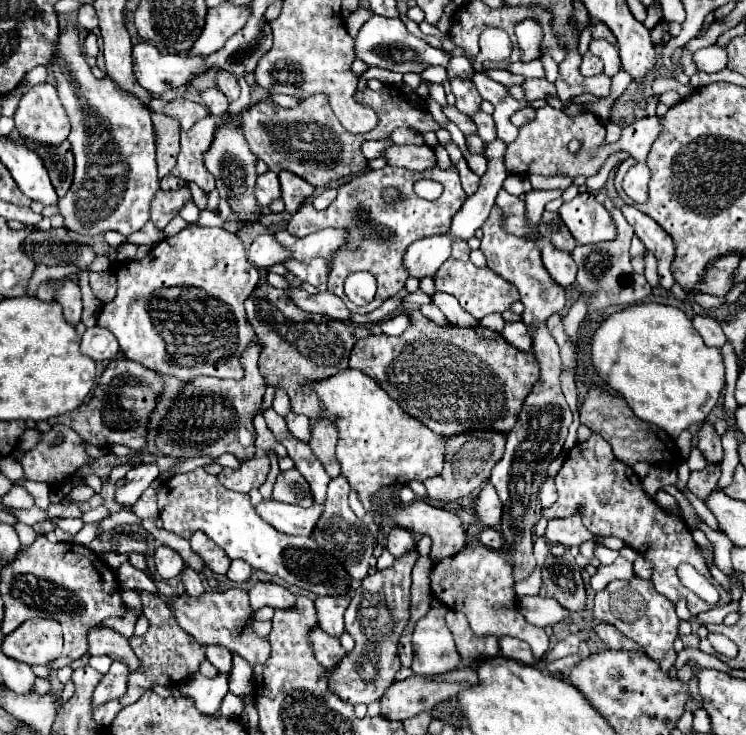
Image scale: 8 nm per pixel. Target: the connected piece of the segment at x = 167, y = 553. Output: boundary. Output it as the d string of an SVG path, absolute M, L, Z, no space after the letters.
M159 546L153 552L153 560L155 560L155 570L163 580L171 580L171 578L179 576L183 572L183 568L185 568L183 558L175 550L171 550L167 546Z

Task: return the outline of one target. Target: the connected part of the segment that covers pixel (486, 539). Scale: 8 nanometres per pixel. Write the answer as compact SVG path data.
M485 528L485 530L481 530L479 540L481 540L481 544L485 544L487 548L505 550L505 540L501 540L501 534L499 534L495 528Z

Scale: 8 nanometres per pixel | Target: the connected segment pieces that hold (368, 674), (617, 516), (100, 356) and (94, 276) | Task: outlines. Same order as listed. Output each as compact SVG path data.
M417 542L413 552L407 552L393 566L377 570L363 580L363 586L355 590L351 604L345 612L345 628L355 638L355 648L341 660L341 664L329 672L329 688L349 704L371 704L381 698L381 692L393 684L397 670L401 668L397 646L403 630L409 624L411 606L411 570L419 558Z
M591 434L589 440L575 444L569 450L561 470L555 476L555 486L557 486L559 498L553 506L549 506L547 510L541 510L541 516L545 520L569 518L569 516L579 514L583 526L593 536L617 536L625 540L643 558L651 560L655 566L651 582L657 588L657 592L661 592L673 602L685 596L691 614L701 614L713 608L713 604L703 602L695 592L685 588L677 576L677 566L683 562L689 562L711 584L717 582L711 576L709 568L705 566L687 524L681 518L667 514L653 500L647 498L647 494L641 488L641 478L633 472L631 466L615 458L611 444L605 438Z
M101 326L87 328L81 338L81 352L89 354L93 360L113 360L119 352L117 338Z
M91 272L89 280L91 280L91 288L99 300L109 302L115 298L117 276L113 272Z

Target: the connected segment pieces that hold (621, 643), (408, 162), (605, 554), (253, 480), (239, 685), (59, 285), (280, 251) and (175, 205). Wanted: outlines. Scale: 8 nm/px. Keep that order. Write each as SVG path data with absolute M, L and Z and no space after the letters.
M597 624L597 628L593 628L593 632L595 632L609 648L641 650L637 644L633 644L633 640L627 640L625 636L621 636L621 632L617 632L617 628L613 628L613 626L609 626L609 624Z
M391 146L383 152L391 166L401 166L415 172L425 172L437 164L437 156L431 146Z
M597 546L597 548L595 548L595 558L597 558L601 564L611 564L617 556L619 556L617 550L609 550L609 548L605 548L605 546Z
M257 456L247 462L241 462L239 470L223 468L223 472L217 478L225 488L233 492L249 494L251 488L259 488L267 480L269 468L271 468L271 460L267 456Z
M233 656L233 668L229 674L229 692L243 696L253 692L253 670L251 664L245 664L241 656Z
M71 278L55 280L55 300L63 306L67 322L77 324L81 320L83 302L81 302L79 284L75 280L71 280Z
M261 234L259 238L253 240L251 248L249 248L249 260L253 260L253 264L261 270L267 270L275 264L283 264L287 260L293 258L293 252L283 248L273 234Z
M181 188L177 192L163 192L159 190L157 196L153 198L153 204L151 204L151 222L163 230L181 210L181 206L185 202L191 200L191 192L189 188Z

